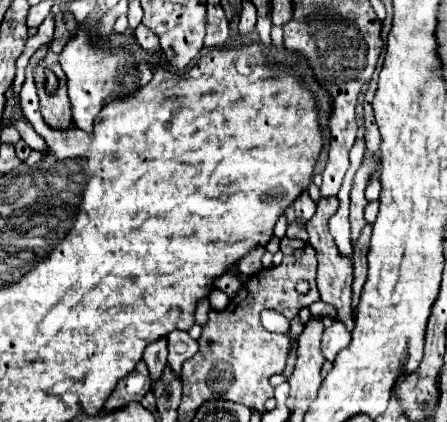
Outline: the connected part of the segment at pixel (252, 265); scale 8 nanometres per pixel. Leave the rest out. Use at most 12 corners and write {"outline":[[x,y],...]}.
{"outline":[[265,246],[253,248],[237,262],[245,276],[259,272]]}

